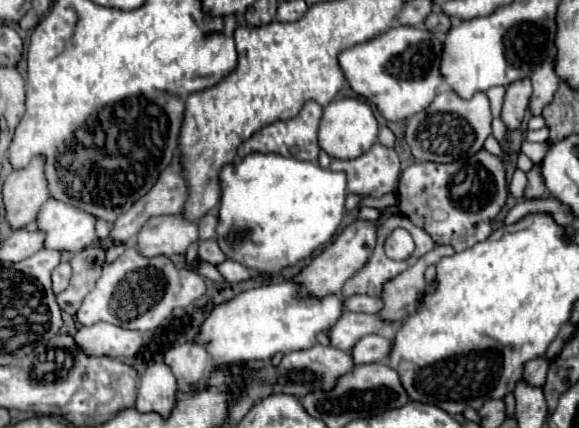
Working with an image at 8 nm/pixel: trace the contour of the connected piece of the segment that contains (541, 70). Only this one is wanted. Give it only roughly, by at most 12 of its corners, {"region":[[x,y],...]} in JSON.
{"region":[[554,61],[532,73],[530,109],[540,115],[562,83]]}

